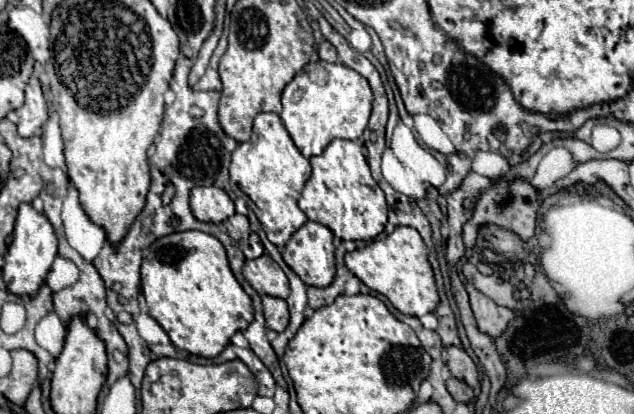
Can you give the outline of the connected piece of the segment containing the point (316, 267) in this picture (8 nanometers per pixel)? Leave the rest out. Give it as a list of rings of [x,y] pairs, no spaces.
[[[306,222],[282,248],[284,262],[302,278],[306,286],[326,288],[334,280],[336,260],[332,232],[318,224]]]

